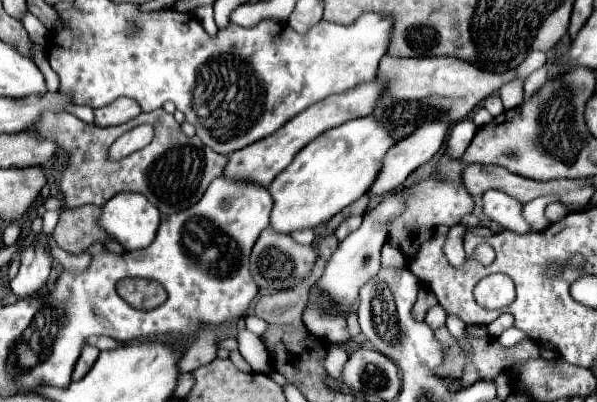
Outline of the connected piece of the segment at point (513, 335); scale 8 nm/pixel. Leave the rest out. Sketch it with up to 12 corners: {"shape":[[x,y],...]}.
{"shape":[[512,327],[497,338],[504,347],[511,347],[526,337]]}

